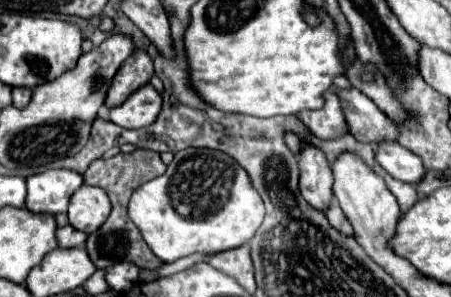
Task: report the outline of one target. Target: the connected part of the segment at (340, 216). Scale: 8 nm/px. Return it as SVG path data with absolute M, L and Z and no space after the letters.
M332 201L332 205L326 209L326 217L328 217L328 221L330 221L332 227L340 229L340 231L346 233L346 235L352 235L352 225L350 225L350 221L344 217L344 211L340 209L340 205L336 205L336 201Z

